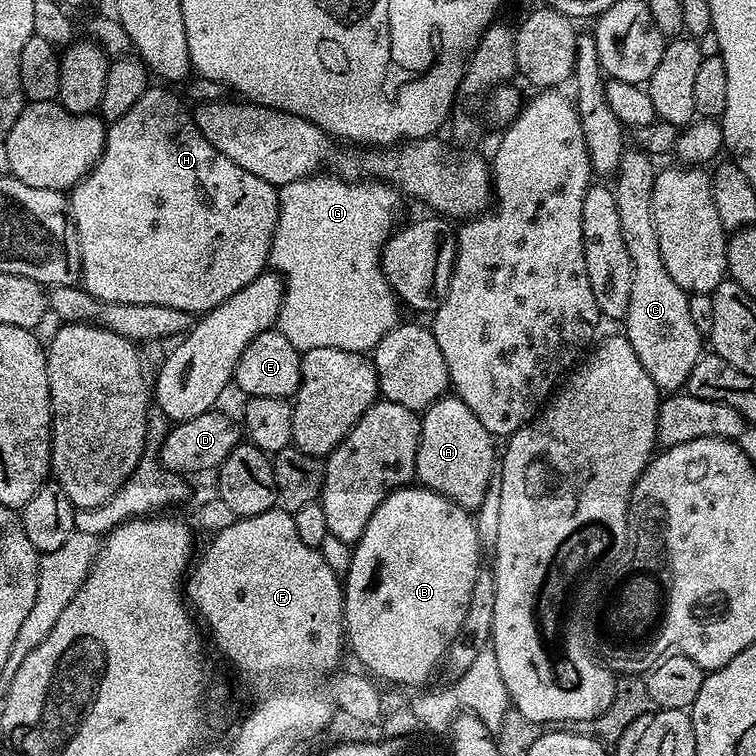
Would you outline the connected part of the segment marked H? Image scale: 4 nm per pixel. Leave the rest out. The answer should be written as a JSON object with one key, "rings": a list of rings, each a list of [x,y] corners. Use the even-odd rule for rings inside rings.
{"rings":[[[160,87],[164,88],[147,88],[142,98],[138,98],[138,102],[134,102],[134,106],[130,106],[130,110],[122,114],[122,118],[107,125],[104,152],[100,156],[100,161],[75,188],[71,189],[70,215],[72,224],[76,227],[76,241],[80,247],[80,279],[84,291],[106,302],[170,306],[174,310],[203,314],[226,302],[226,298],[238,294],[238,290],[254,282],[254,278],[258,278],[261,272],[269,267],[268,255],[280,217],[280,193],[277,185],[258,178],[258,174],[250,174],[250,170],[242,170],[238,162],[230,162],[226,154],[214,150],[214,146],[210,146],[210,142],[202,138],[192,112],[184,109],[183,102],[168,89],[171,87]]]}

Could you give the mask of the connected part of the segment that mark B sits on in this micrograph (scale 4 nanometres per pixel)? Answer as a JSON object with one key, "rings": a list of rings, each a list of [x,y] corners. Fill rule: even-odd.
{"rings":[[[423,486],[396,488],[380,503],[378,510],[374,510],[374,514],[370,514],[370,522],[366,522],[366,530],[362,530],[362,538],[356,540],[351,552],[352,557],[348,560],[348,577],[345,575],[342,580],[344,590],[344,631],[346,633],[347,647],[349,644],[352,647],[353,654],[360,659],[361,666],[359,665],[359,667],[365,673],[375,677],[377,681],[389,680],[392,684],[426,683],[431,678],[432,671],[439,664],[442,664],[442,661],[447,657],[450,642],[458,634],[458,630],[462,626],[462,618],[466,618],[475,576],[482,565],[482,559],[480,559],[482,547],[476,533],[475,519],[470,515],[469,509],[458,506],[452,500],[447,500],[442,494],[431,492],[429,488]]]}

